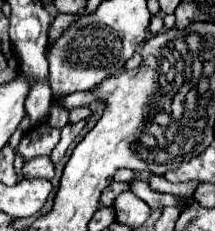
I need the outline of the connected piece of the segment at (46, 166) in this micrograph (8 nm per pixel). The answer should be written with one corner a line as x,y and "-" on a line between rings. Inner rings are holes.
32,159
22,167
24,177
54,177
54,165
50,159

